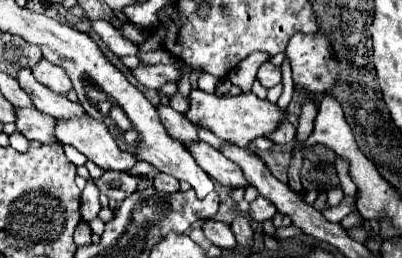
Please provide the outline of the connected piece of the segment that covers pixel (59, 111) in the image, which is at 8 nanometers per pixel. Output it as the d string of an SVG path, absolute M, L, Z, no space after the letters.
M27 67L19 69L17 83L31 97L35 109L39 109L41 113L47 113L51 117L75 117L75 113L85 113L79 103L71 103L65 95L41 85Z

